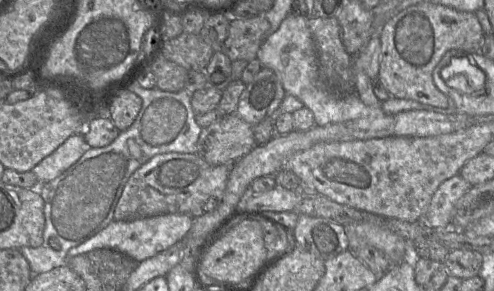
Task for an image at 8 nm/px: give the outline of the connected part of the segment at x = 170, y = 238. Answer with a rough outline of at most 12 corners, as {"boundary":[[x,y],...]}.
{"boundary":[[171,213],[113,220],[67,252],[99,248],[139,263],[180,241],[193,217]]}

